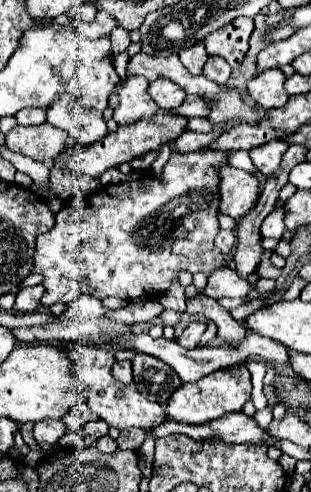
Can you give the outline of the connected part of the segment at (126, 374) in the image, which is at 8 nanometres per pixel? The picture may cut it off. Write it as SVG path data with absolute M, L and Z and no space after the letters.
M130 360L116 362L112 368L112 376L122 384L132 384L132 362Z

